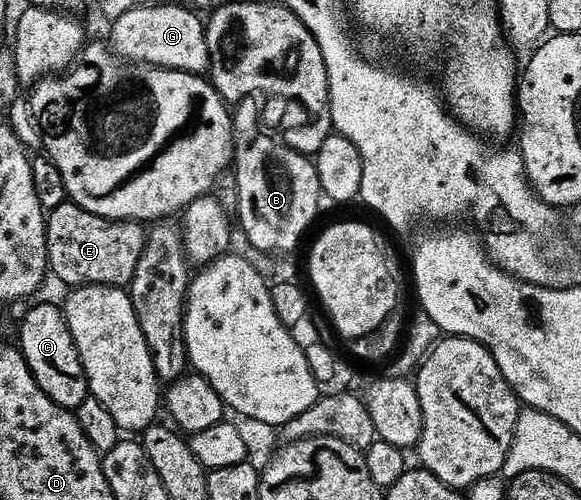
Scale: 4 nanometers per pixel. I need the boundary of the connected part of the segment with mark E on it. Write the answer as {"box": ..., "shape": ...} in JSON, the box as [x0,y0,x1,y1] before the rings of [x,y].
{"box":[46,203,147,286],"shape":[[[64,203],[46,212],[46,262],[49,271],[65,286],[81,286],[83,284],[129,285],[136,270],[136,262],[140,262],[140,254],[146,245],[147,229],[136,220],[109,220],[103,216],[92,214],[80,206]]]}

